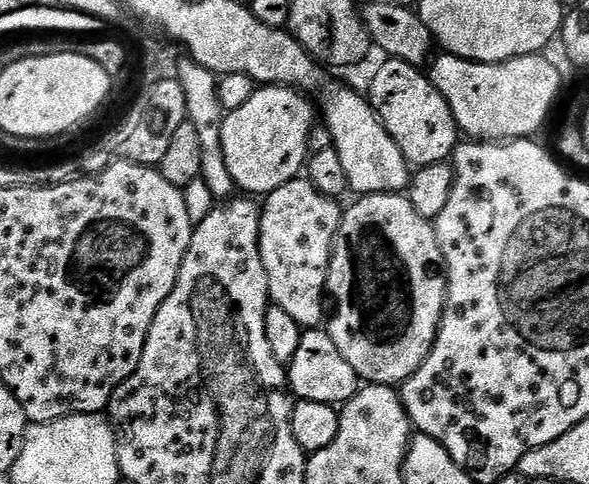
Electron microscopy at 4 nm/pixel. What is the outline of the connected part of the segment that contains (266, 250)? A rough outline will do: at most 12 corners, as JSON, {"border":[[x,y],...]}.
{"border":[[306,178],[261,204],[270,303],[324,323],[344,214]]}

